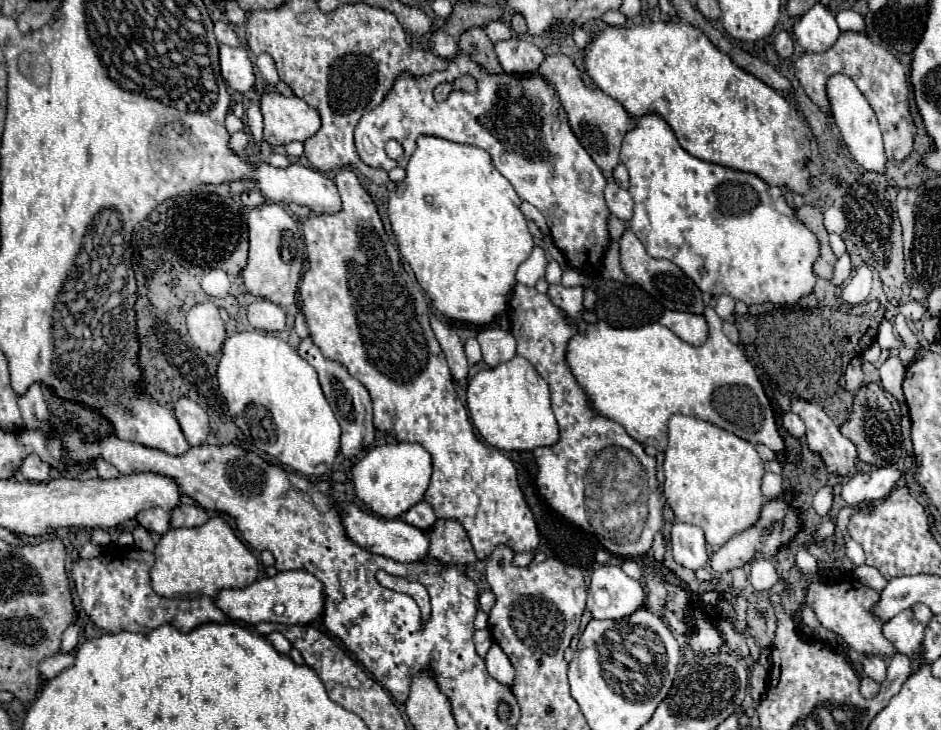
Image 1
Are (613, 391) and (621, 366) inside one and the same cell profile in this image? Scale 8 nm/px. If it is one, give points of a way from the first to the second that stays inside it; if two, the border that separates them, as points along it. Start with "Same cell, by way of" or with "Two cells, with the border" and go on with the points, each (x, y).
Same cell, by way of (608, 372)

